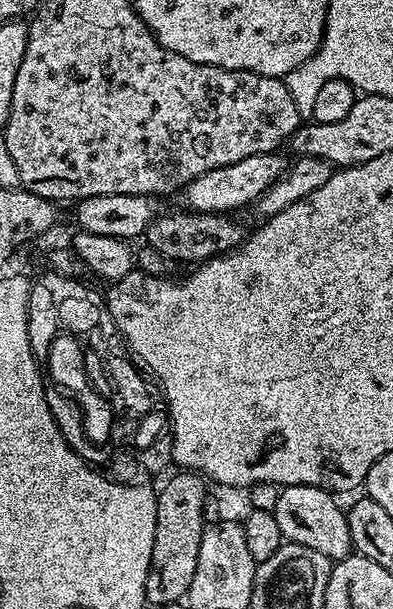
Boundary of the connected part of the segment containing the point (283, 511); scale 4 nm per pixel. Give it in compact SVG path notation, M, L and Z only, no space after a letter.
M312 485L283 487L280 501L276 501L276 509L273 511L283 540L296 545L308 545L308 549L316 549L316 553L324 553L324 557L332 561L346 559L354 551L352 533L348 533L344 507L334 499L337 498L322 487Z

